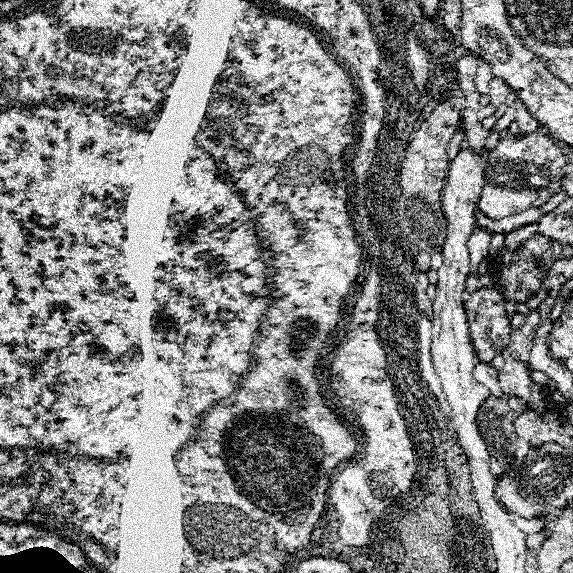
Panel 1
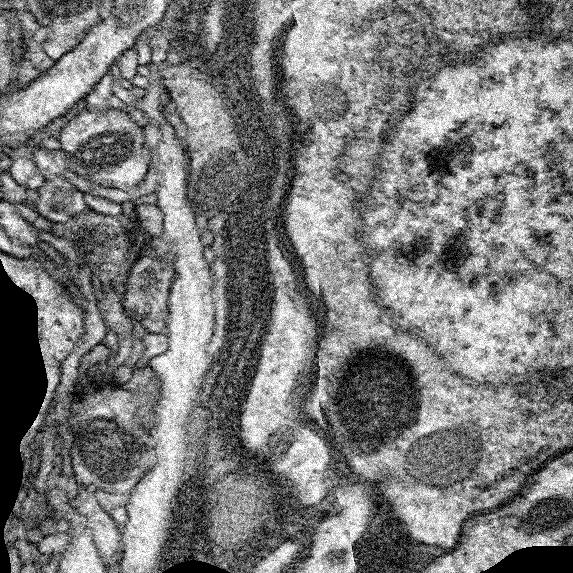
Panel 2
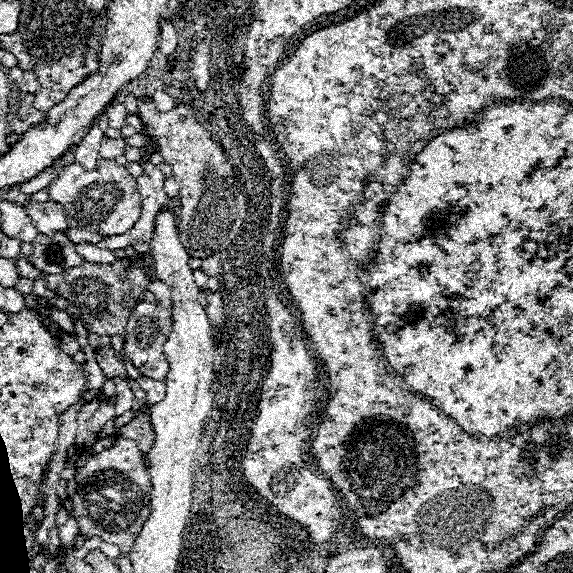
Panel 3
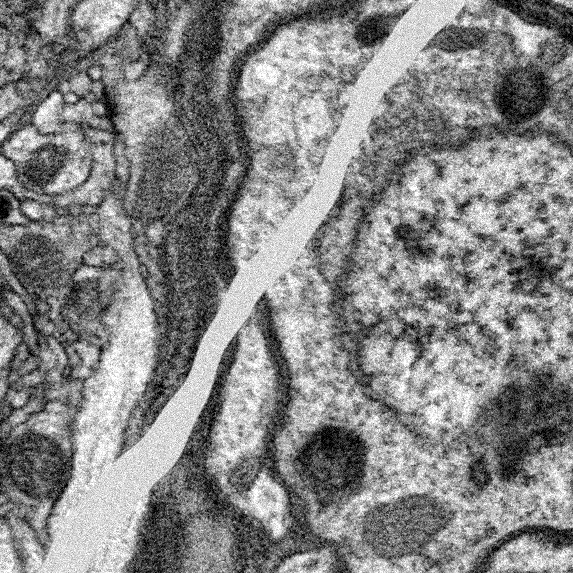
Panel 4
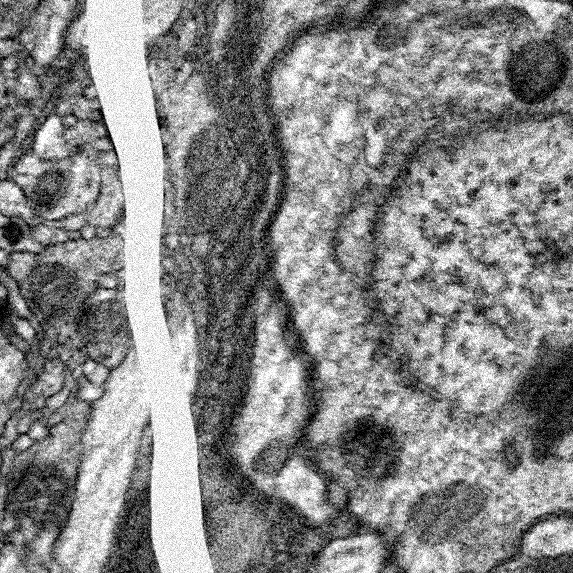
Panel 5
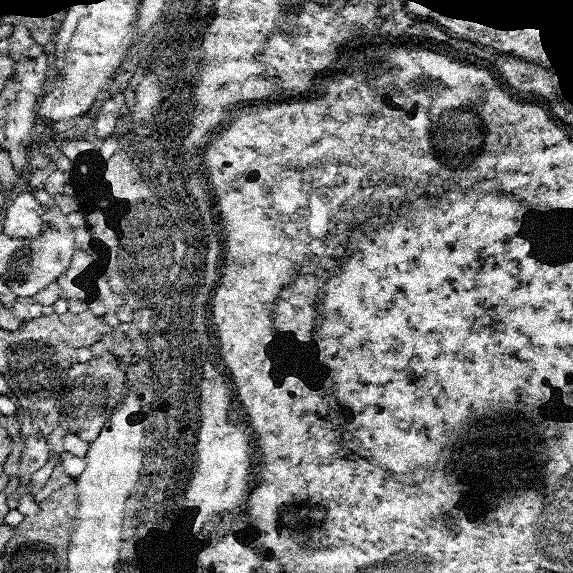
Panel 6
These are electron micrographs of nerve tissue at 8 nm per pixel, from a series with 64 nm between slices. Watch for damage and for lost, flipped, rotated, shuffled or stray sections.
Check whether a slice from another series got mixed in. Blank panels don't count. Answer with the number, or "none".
none

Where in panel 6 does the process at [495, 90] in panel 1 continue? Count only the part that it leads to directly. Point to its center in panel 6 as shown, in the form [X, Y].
[55, 185]

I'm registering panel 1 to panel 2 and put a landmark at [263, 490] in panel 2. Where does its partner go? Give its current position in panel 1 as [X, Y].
[394, 526]

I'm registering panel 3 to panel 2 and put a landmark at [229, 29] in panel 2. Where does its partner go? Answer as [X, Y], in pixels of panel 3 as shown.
[215, 74]

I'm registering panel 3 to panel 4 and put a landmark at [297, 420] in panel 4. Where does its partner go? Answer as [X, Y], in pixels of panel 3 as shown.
[341, 417]

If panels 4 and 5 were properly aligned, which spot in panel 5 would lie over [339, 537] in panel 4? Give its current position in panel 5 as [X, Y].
[383, 525]

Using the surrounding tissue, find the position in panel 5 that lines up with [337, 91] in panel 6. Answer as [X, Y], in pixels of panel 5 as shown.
[397, 23]

